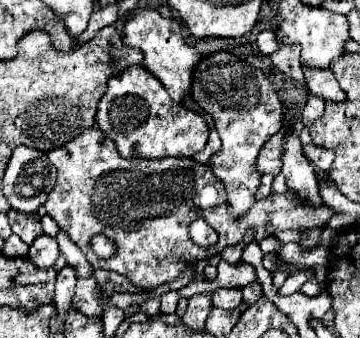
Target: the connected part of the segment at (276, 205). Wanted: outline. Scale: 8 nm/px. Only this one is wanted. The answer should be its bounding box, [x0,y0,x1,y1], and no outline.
[44,127,334,289]

